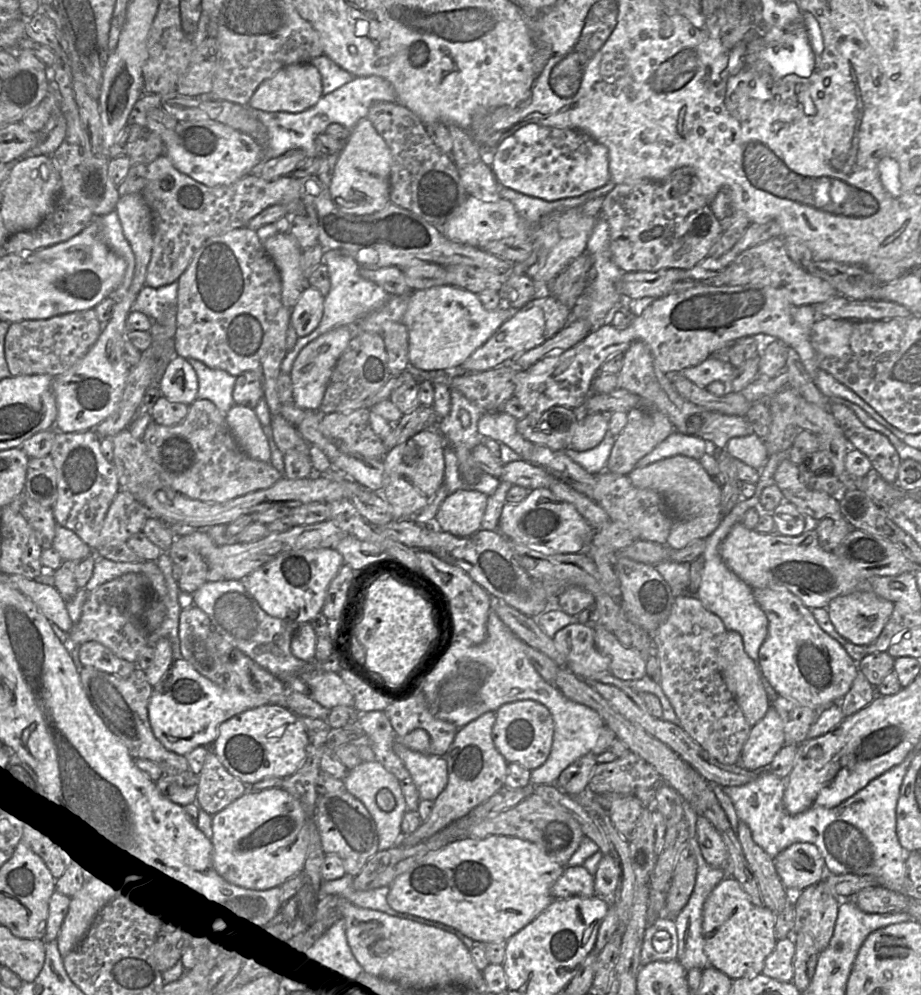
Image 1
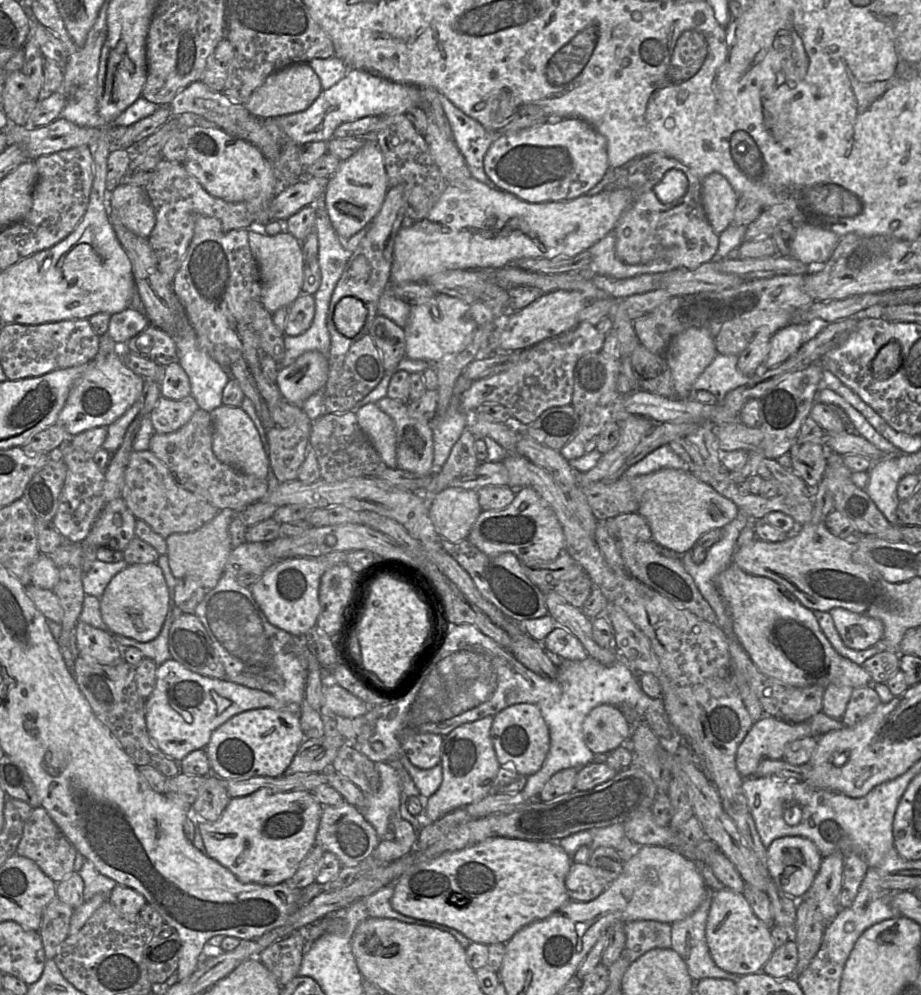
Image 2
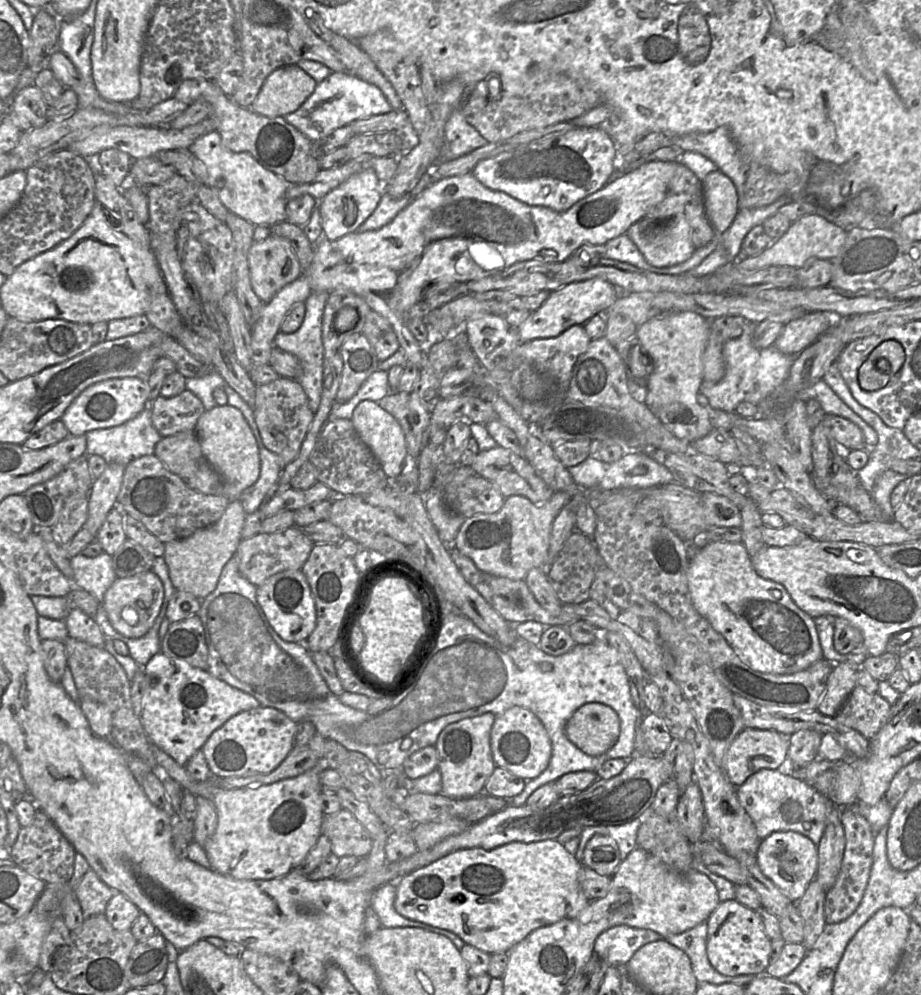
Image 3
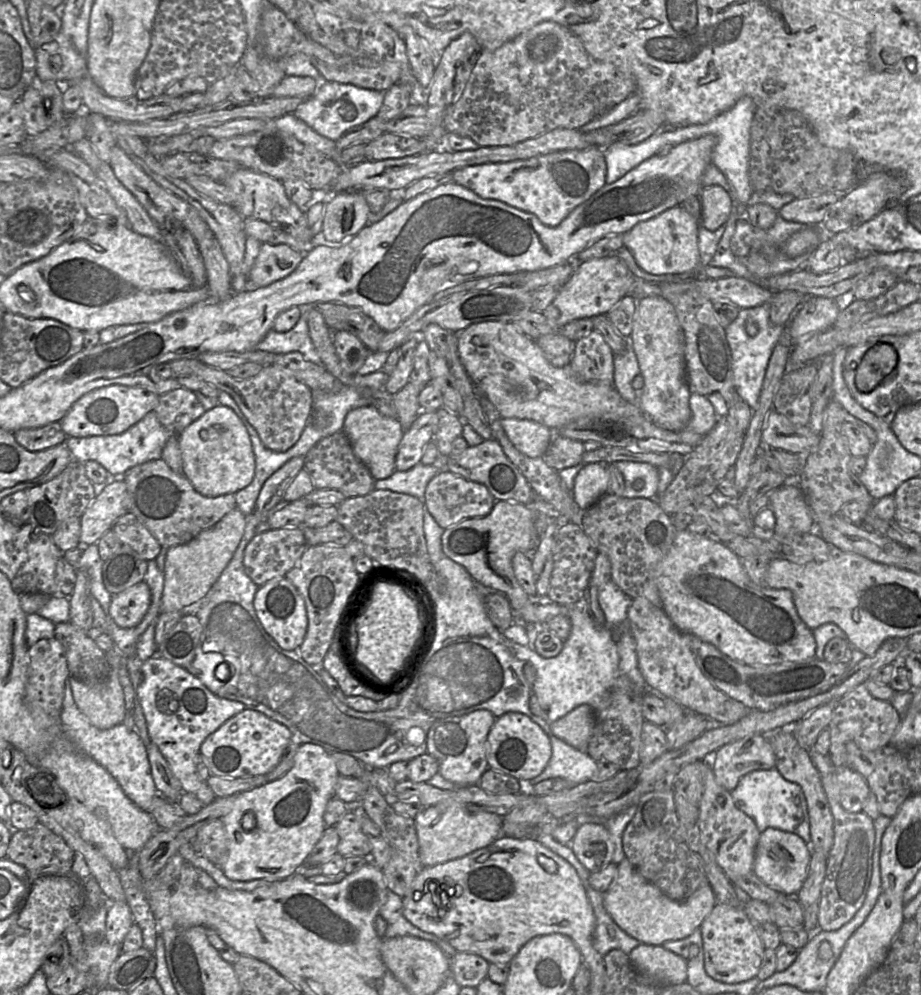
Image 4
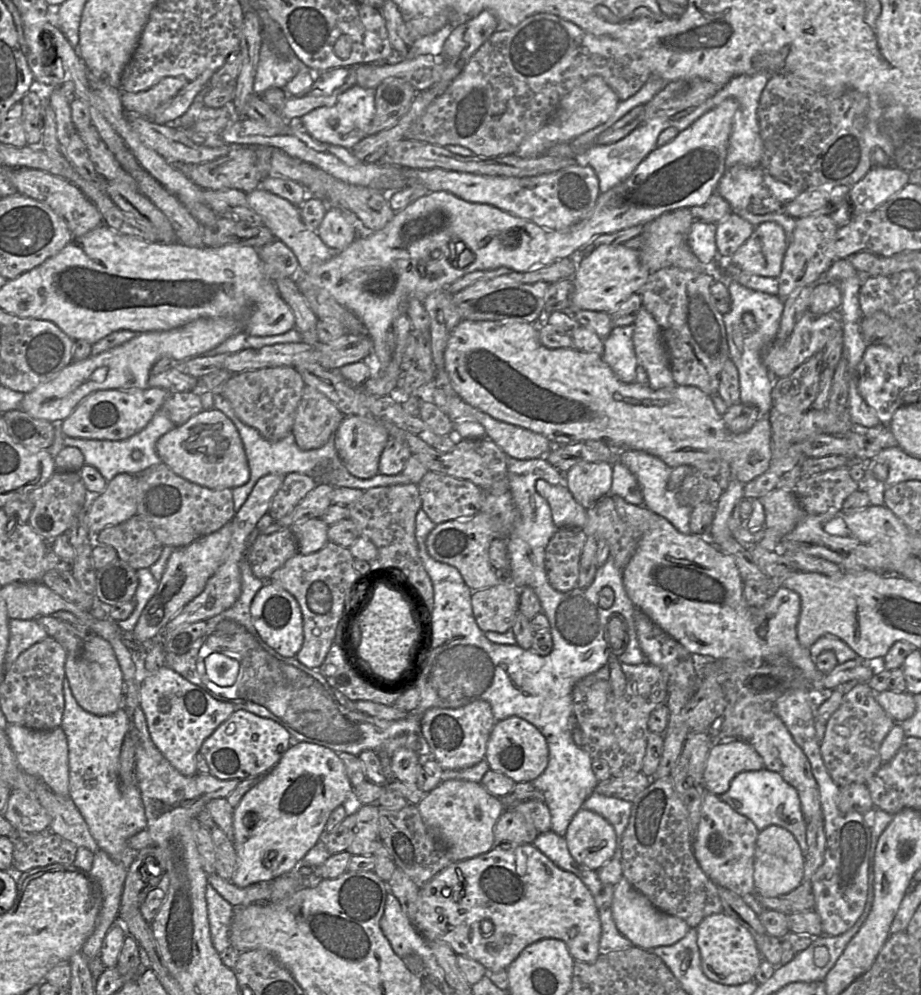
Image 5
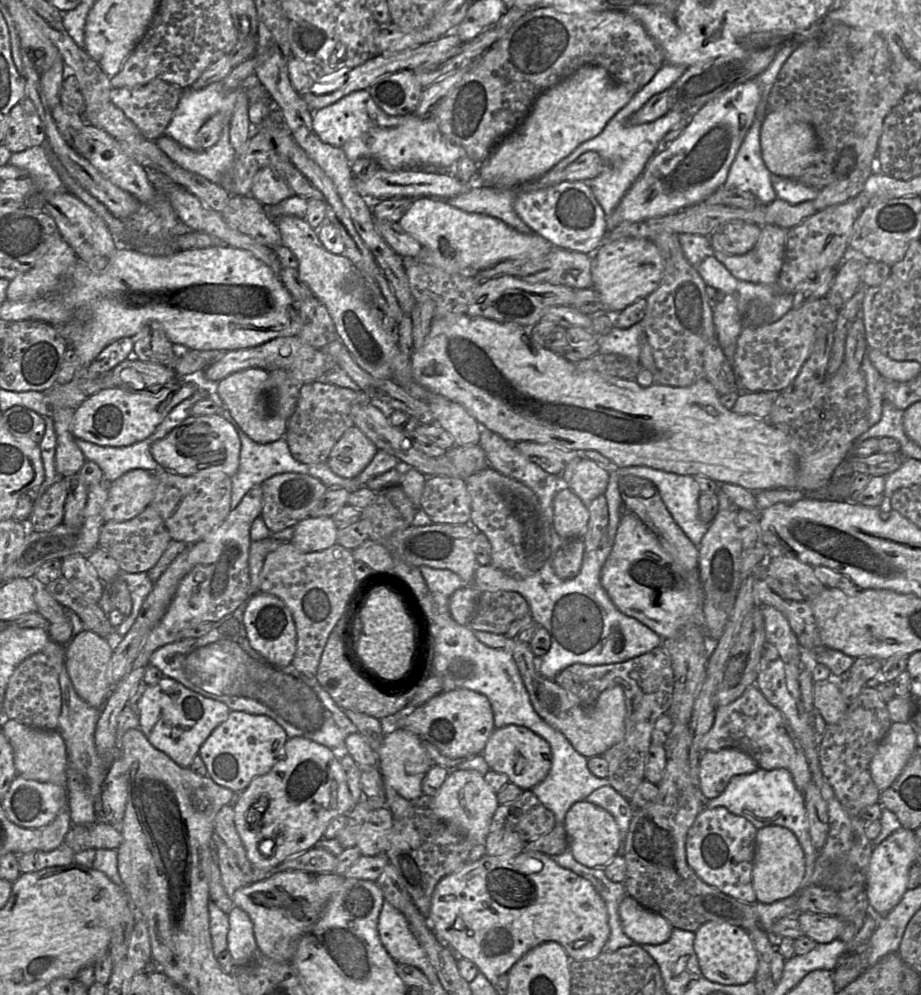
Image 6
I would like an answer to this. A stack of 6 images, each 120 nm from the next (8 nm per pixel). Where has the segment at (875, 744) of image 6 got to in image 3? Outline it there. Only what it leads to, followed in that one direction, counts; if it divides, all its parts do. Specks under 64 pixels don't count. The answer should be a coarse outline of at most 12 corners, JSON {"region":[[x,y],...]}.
{"region":[[856,685],[834,718],[872,739],[892,706]]}

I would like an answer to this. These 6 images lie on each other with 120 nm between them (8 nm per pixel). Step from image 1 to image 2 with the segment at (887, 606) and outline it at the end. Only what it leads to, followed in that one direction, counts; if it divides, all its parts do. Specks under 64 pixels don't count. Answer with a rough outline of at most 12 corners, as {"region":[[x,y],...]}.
{"region":[[829,611],[844,645],[865,650],[883,637],[881,620]]}

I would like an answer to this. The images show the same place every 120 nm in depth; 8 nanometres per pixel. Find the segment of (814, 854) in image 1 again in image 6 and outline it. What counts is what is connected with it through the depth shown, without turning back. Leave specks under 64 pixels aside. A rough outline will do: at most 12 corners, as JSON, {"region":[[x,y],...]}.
{"region":[[779,825],[757,830],[756,903],[798,892],[805,857]]}

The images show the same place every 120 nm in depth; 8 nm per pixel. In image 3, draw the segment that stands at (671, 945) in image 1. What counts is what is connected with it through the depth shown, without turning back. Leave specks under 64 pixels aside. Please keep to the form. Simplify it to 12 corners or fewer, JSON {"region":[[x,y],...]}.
{"region":[[618,925],[595,940],[594,955],[626,967],[643,945],[652,930]]}

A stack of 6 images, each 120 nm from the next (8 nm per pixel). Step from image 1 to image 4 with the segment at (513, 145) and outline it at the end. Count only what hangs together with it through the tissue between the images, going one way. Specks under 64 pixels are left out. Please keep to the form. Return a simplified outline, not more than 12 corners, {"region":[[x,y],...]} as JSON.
{"region":[[602,148],[452,172],[555,227],[603,187]]}

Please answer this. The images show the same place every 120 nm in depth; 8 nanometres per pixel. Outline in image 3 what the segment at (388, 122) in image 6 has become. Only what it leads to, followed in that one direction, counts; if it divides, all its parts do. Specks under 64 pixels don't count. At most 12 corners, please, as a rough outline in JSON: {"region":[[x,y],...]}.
{"region":[[332,72],[284,118],[311,141],[394,109],[374,84]]}

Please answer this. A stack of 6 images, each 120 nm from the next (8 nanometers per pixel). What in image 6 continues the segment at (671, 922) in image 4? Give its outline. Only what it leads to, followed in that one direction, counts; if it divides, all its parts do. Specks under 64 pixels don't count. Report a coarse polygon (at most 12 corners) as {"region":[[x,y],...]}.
{"region":[[628,894],[624,933],[638,945],[665,943],[675,929]]}

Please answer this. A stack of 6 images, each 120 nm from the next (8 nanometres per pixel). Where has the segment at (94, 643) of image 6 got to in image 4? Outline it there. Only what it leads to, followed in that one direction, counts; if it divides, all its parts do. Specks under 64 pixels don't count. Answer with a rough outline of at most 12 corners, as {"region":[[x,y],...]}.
{"region":[[123,654],[105,655],[105,680],[69,677],[77,707],[101,730],[122,723],[124,691],[118,675]]}

